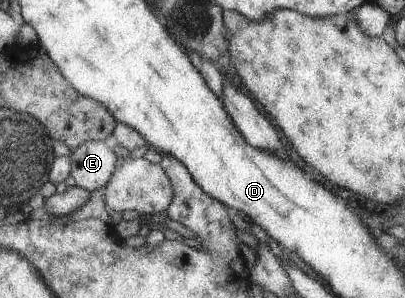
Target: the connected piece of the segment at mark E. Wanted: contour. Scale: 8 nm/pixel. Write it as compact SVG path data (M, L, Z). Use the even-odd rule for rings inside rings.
M104 140L86 141L71 150L69 157L76 185L92 193L102 191L109 183L118 160L115 151Z

